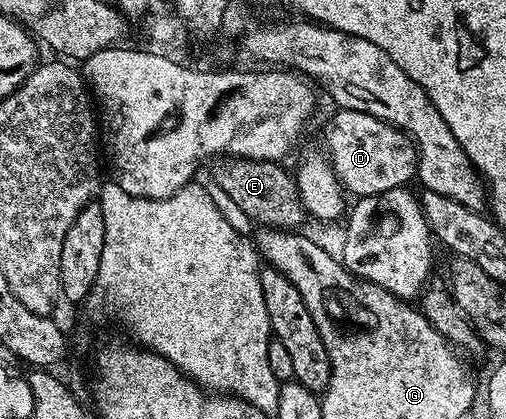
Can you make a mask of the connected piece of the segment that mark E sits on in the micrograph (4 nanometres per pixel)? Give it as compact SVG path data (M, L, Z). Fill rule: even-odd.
M222 158L214 168L217 191L227 196L244 215L255 220L258 226L298 230L308 220L306 207L298 193L298 182L282 169L281 163L272 160L243 160L241 158Z

